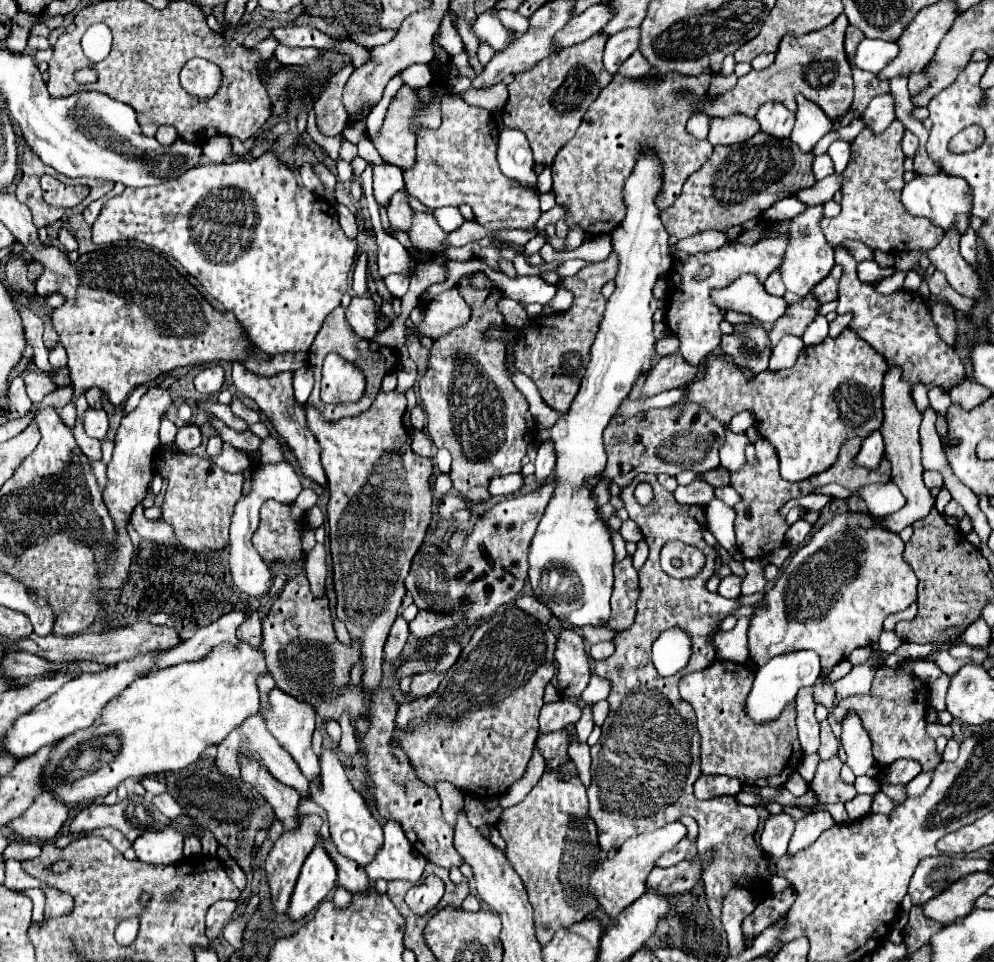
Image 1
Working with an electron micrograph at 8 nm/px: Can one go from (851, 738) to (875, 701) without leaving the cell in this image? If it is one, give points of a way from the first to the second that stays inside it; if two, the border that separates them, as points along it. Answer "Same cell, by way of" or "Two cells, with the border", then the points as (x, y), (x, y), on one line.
Two cells, with the border (841, 723), (843, 715), (848, 710), (854, 710), (860, 716), (864, 728), (870, 733), (874, 758), (881, 767)

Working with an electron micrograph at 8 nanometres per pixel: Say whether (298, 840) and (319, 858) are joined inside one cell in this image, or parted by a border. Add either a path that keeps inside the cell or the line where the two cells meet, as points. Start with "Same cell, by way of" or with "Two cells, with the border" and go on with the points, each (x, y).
Two cells, with the border (287, 913), (302, 866), (310, 852), (314, 849), (314, 846), (319, 843)

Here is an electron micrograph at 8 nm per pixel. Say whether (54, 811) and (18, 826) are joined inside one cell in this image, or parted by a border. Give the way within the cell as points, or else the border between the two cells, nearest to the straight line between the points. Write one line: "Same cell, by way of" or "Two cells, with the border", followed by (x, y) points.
Same cell, by way of (40, 824)

